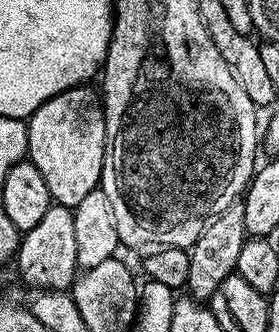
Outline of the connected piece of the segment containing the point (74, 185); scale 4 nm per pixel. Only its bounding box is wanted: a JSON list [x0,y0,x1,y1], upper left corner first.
[27,85,108,210]

